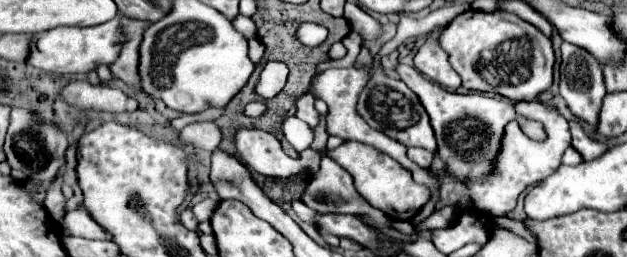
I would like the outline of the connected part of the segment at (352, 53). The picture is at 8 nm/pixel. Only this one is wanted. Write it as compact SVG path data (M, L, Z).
M352 30L352 32L350 32L342 42L344 42L344 46L348 48L348 54L346 54L342 60L328 60L326 62L321 62L317 66L316 74L313 76L313 79L326 70L326 68L347 68L350 67L350 64L354 64L356 56L358 56L358 52L360 52L360 48L362 48L362 36L360 36L358 32Z

